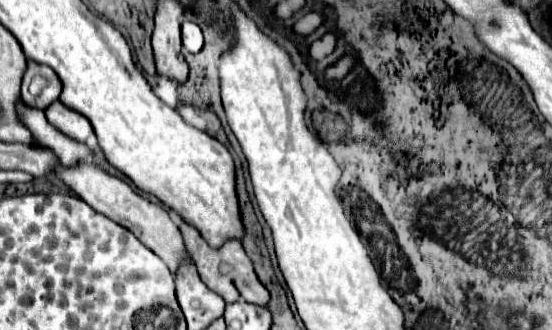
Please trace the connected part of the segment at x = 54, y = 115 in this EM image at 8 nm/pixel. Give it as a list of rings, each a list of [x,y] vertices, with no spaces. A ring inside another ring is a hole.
[[[55,100],[55,102],[45,110],[45,114],[47,114],[47,120],[49,120],[55,128],[59,128],[61,132],[65,132],[67,136],[73,136],[75,140],[85,142],[85,140],[93,134],[91,122],[89,122],[83,114],[79,114],[79,112],[75,112],[75,110],[69,110],[67,106],[63,106],[59,100]]]

